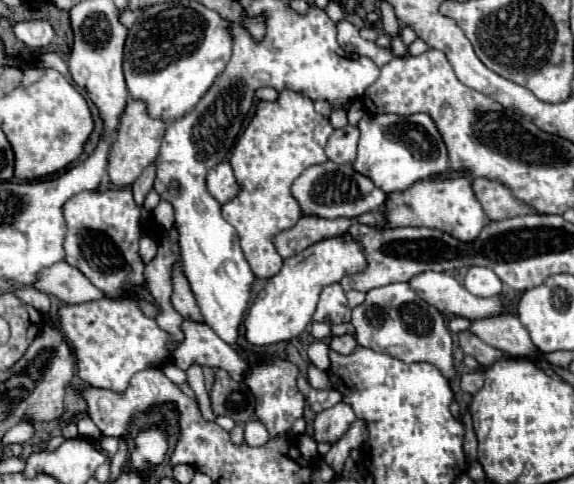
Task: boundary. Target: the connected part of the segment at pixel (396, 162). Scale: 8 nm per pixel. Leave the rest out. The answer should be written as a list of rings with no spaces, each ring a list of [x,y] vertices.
[[[382,114],[382,116],[364,116],[358,122],[360,142],[358,156],[354,160],[354,170],[368,176],[378,188],[386,194],[402,192],[412,184],[444,174],[448,170],[448,152],[444,146],[438,128],[426,114],[398,116],[398,114]]]

